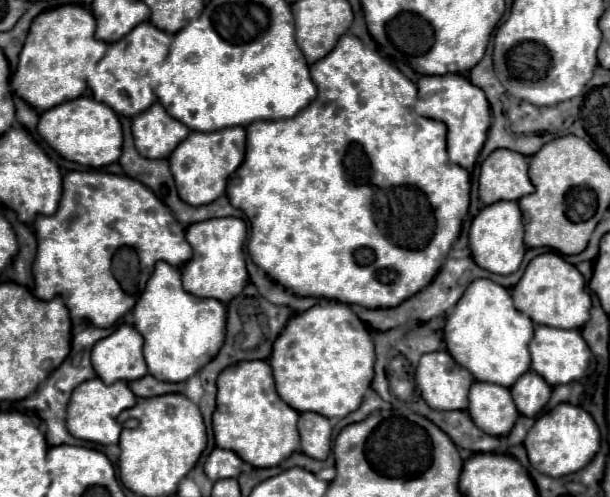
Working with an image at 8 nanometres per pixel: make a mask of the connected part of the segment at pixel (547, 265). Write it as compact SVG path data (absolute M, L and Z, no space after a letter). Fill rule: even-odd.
M545 252L535 256L527 264L523 278L517 282L517 286L511 288L511 296L513 296L515 308L525 312L535 324L559 326L559 328L581 328L583 322L587 322L589 318L591 296L585 290L585 278L573 264L565 262L555 252Z

